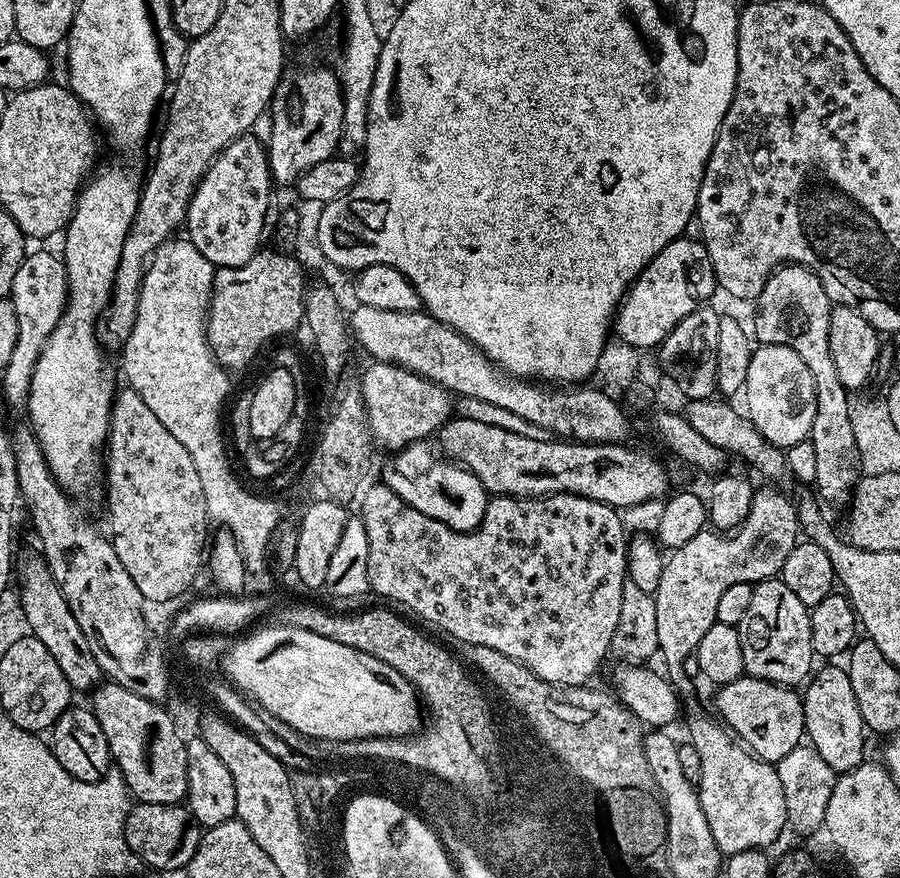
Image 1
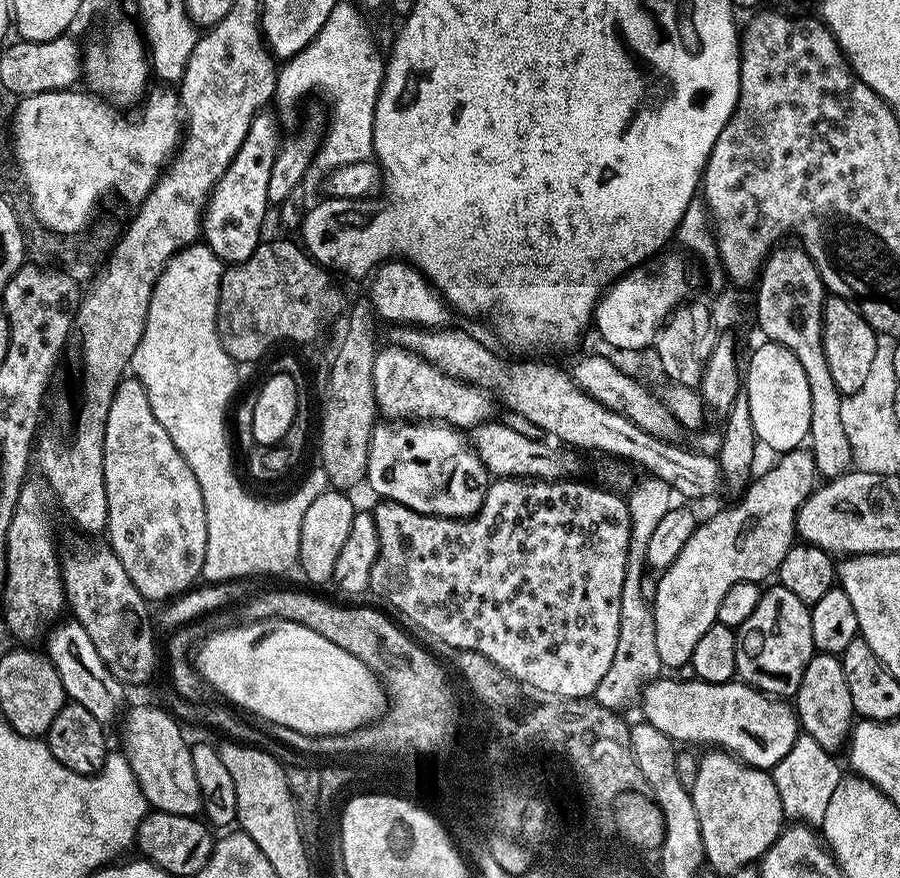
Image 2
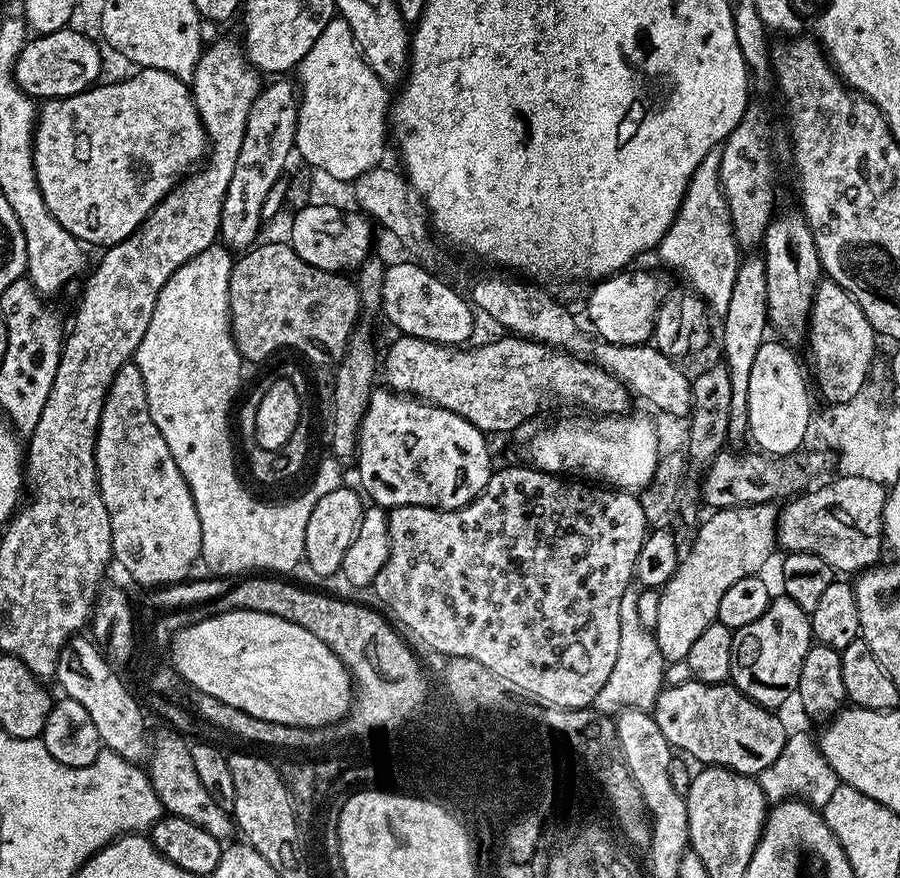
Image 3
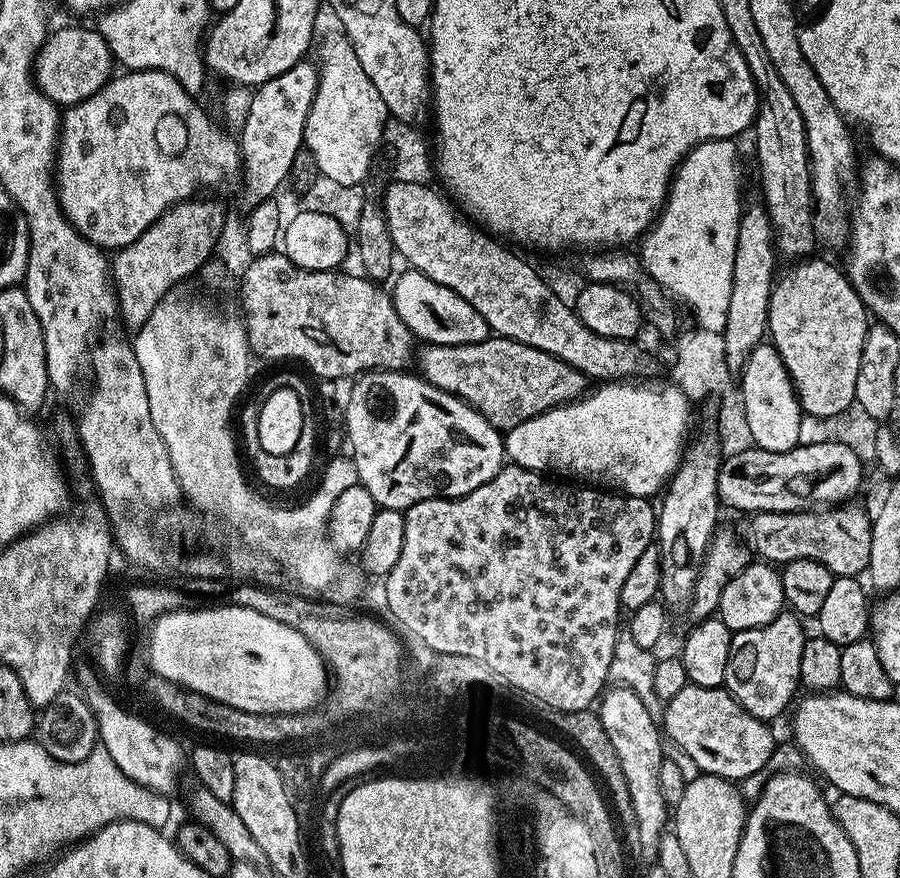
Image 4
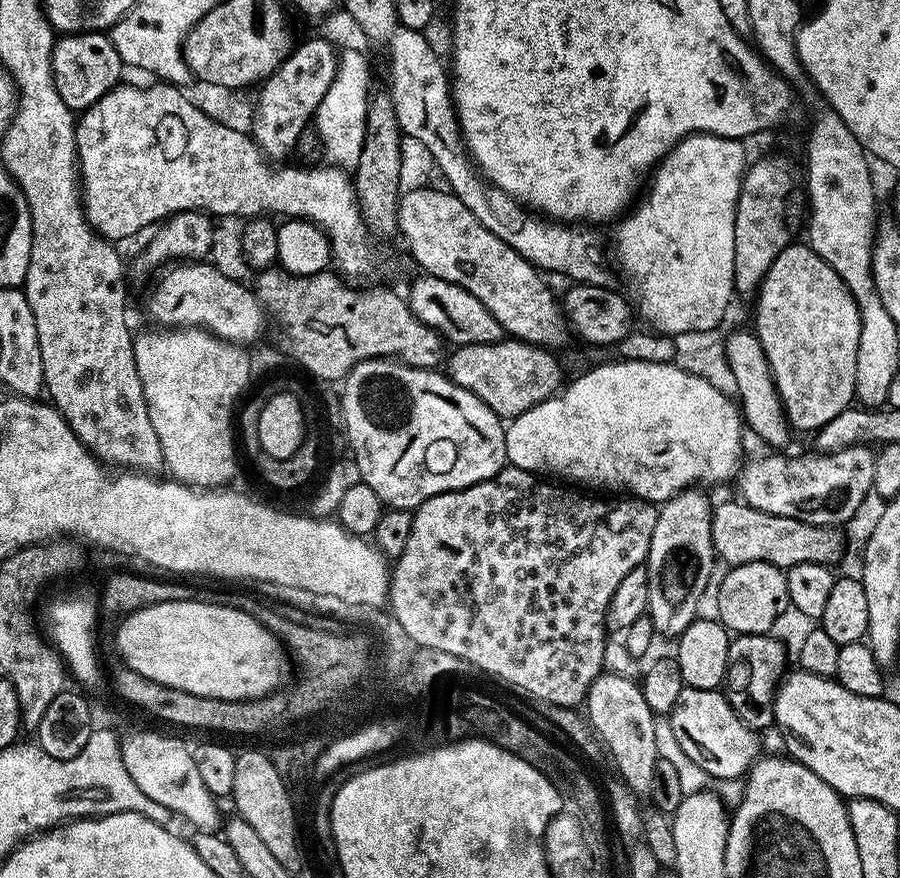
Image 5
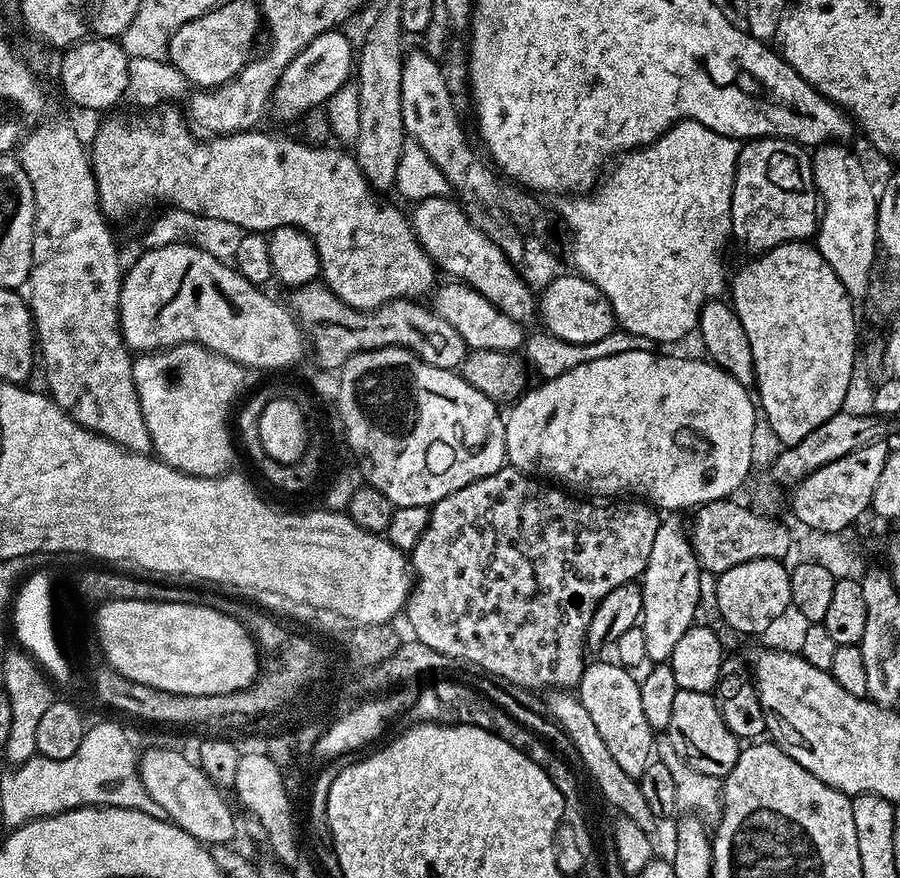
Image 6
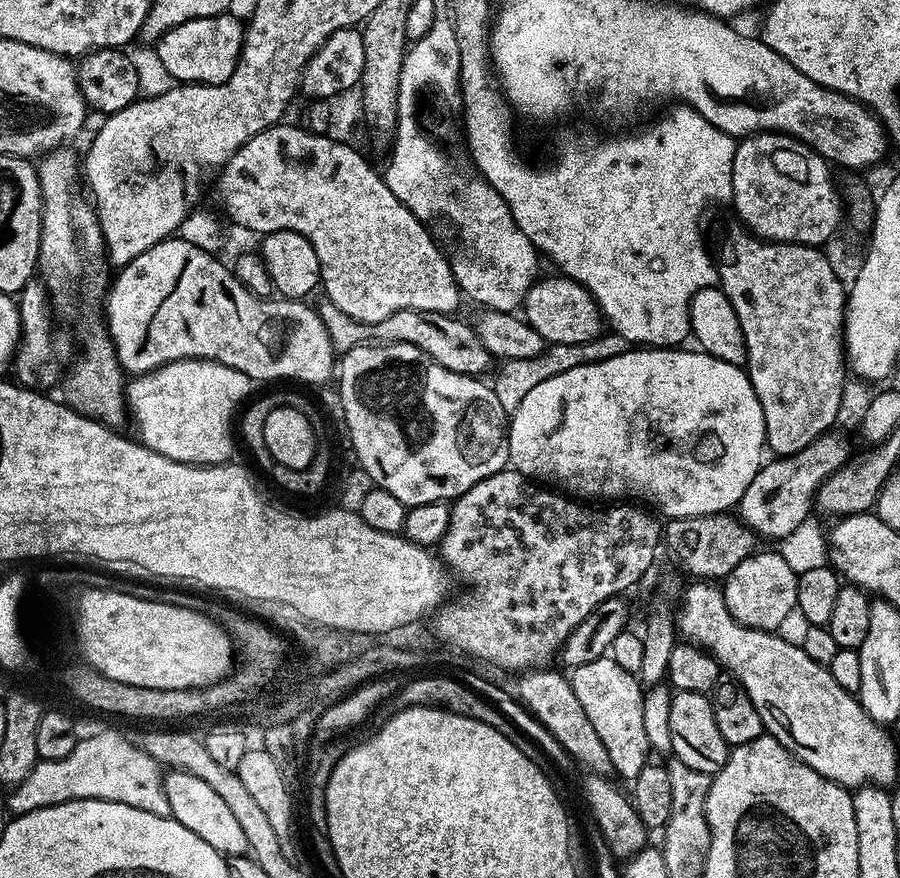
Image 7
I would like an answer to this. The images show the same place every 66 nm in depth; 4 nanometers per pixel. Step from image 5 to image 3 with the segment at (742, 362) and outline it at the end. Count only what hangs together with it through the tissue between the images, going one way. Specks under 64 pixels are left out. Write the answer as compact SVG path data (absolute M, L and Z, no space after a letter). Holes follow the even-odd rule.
M765 339L764 344L758 346L754 366L750 369L748 436L761 453L773 458L801 451L805 447L804 439L810 436L810 425L814 419L812 400L808 397L810 380L805 365L803 368L792 352L795 351L779 339Z

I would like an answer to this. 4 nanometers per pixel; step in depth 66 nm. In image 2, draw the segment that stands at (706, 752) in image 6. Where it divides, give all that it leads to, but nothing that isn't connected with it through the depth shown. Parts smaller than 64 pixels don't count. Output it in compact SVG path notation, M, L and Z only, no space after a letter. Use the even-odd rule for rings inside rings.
M657 678L651 683L643 685L642 703L644 702L643 719L650 726L654 726L654 730L662 730L662 734L666 734L674 742L684 744L708 744L704 746L715 746L717 749L725 752L731 752L736 759L741 760L744 764L749 764L751 768L762 768L772 770L786 754L790 754L791 747L794 746L797 736L801 735L802 729L799 720L796 719L795 707L787 699L777 698L768 695L767 692L759 692L758 689L750 687L743 682L729 682L727 684L711 684L705 680L697 680L689 678L689 680L664 680L665 678Z

